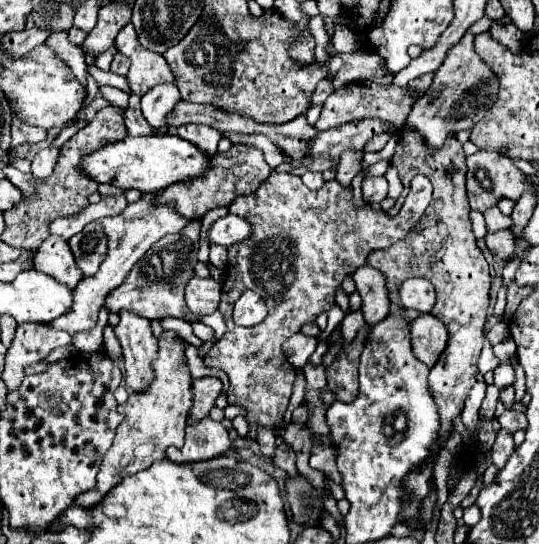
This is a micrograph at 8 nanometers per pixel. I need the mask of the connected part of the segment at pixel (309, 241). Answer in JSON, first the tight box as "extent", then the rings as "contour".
{"extent":[204,174,432,440],"contour":[[[270,174],[254,194],[238,196],[230,204],[230,214],[250,220],[254,232],[248,242],[228,248],[222,298],[228,302],[236,302],[238,298],[234,292],[226,292],[226,288],[256,290],[268,302],[268,316],[262,324],[240,328],[232,322],[228,306],[228,310],[222,312],[228,330],[204,356],[204,364],[222,368],[228,374],[228,404],[238,404],[246,410],[250,426],[246,440],[256,440],[258,428],[278,430],[284,420],[296,370],[288,362],[282,344],[296,334],[302,324],[314,322],[322,310],[334,304],[336,288],[346,274],[356,272],[356,268],[366,262],[368,252],[390,248],[410,234],[428,208],[432,193],[432,184],[424,174],[414,176],[404,206],[394,218],[388,218],[382,210],[356,210],[352,190],[344,190],[336,180],[312,192],[302,184],[300,176]]]}

